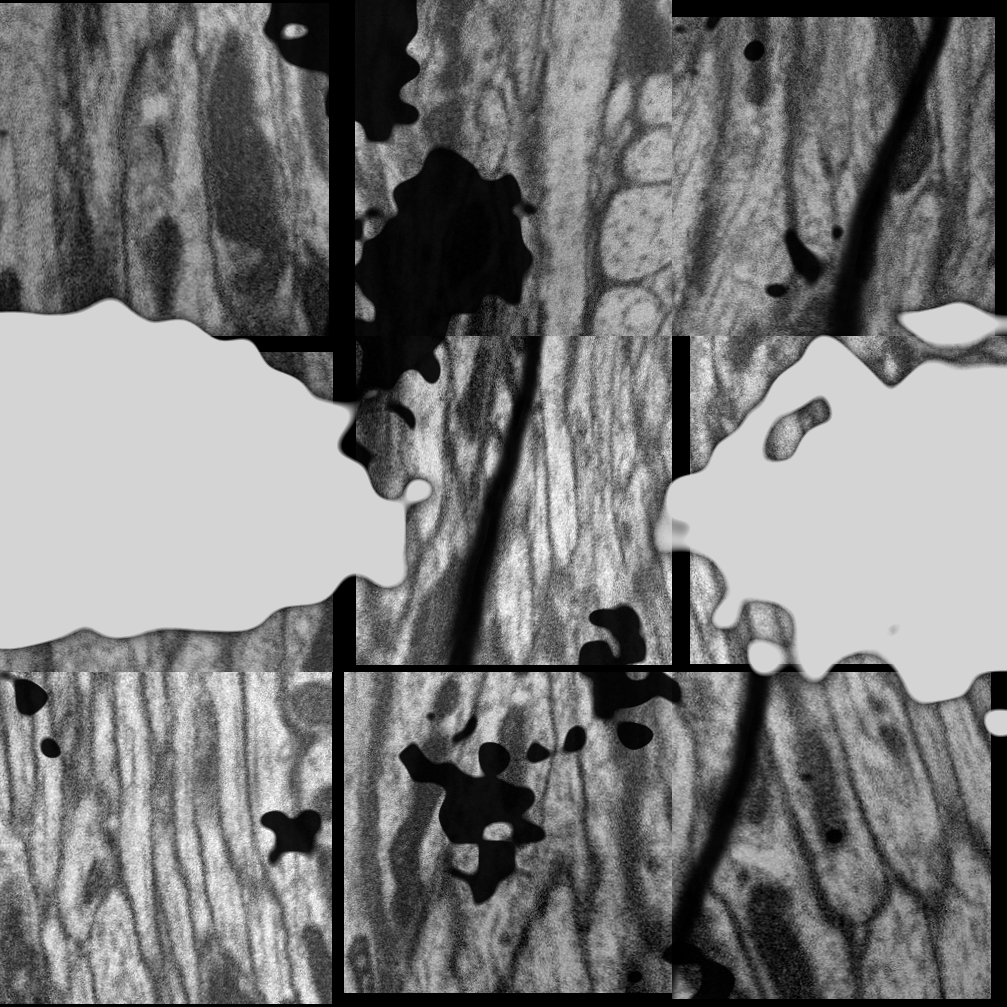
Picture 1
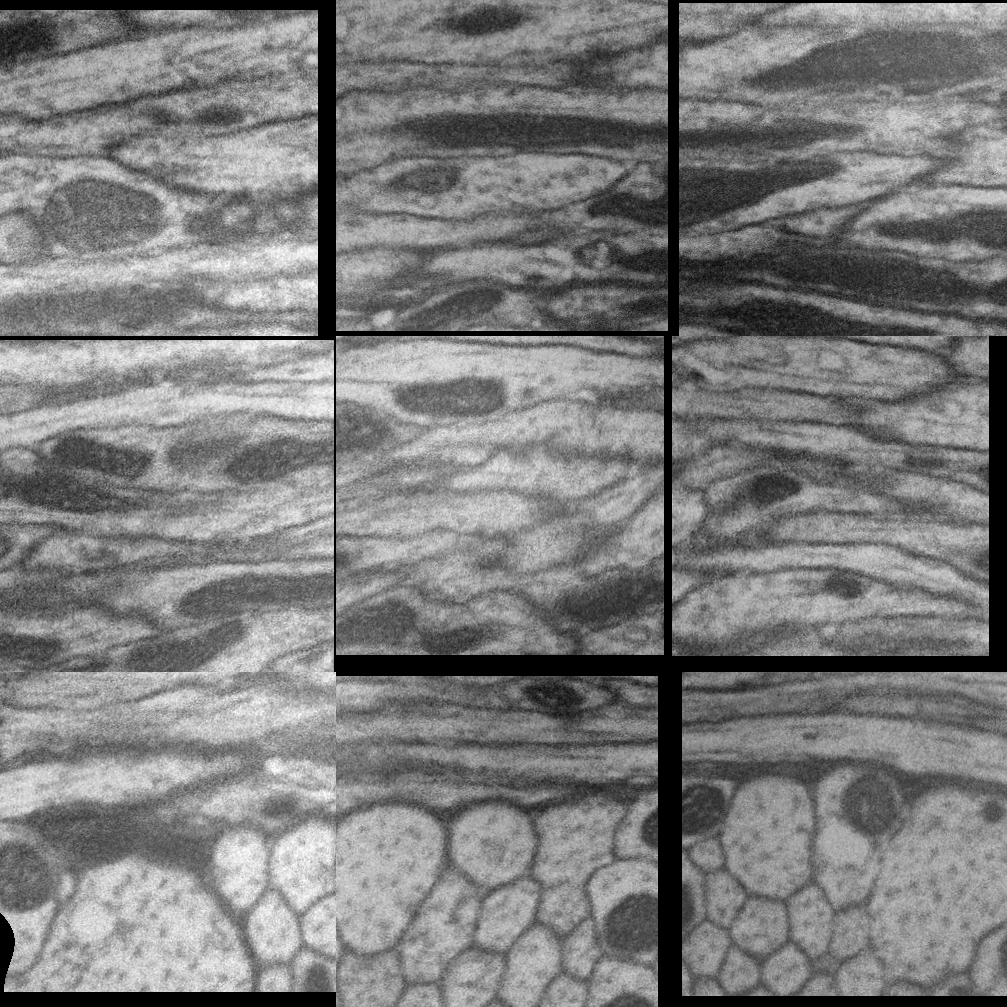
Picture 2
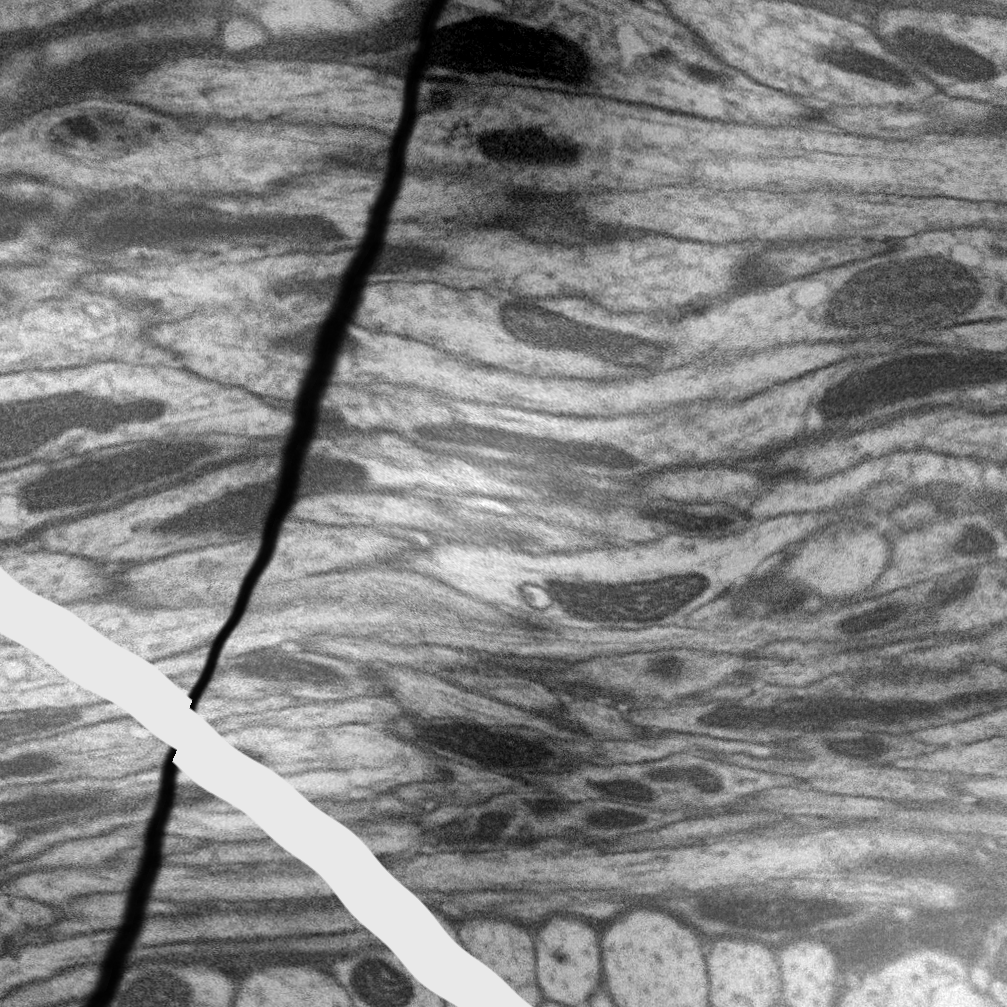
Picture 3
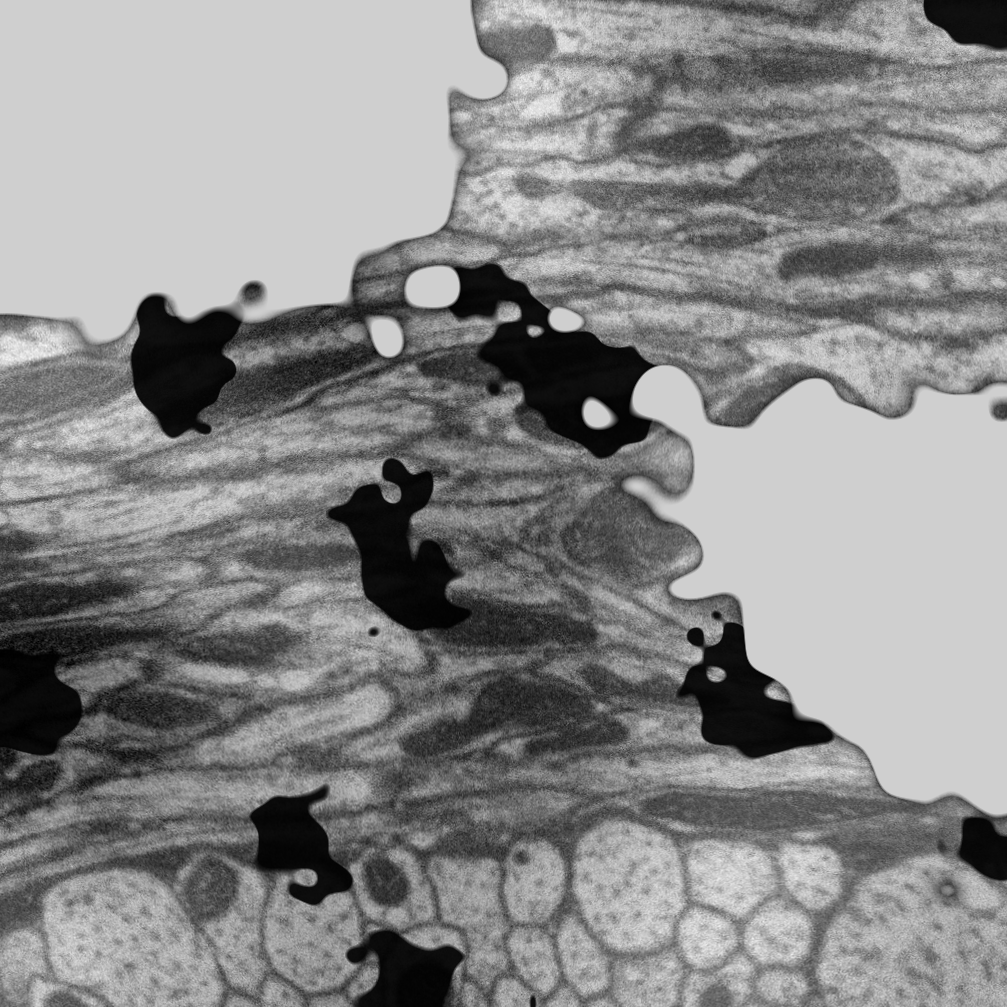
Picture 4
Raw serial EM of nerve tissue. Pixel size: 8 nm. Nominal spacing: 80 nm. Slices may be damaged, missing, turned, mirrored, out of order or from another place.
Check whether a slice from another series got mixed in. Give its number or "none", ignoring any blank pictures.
none

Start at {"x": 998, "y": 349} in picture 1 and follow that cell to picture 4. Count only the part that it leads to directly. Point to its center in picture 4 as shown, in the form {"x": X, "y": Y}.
{"x": 535, "y": 957}

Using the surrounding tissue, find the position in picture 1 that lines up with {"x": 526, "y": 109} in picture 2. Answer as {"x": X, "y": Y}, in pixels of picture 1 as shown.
{"x": 597, "y": 739}

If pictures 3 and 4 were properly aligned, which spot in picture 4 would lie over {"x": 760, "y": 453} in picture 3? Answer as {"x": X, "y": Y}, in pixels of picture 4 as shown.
{"x": 719, "y": 296}

